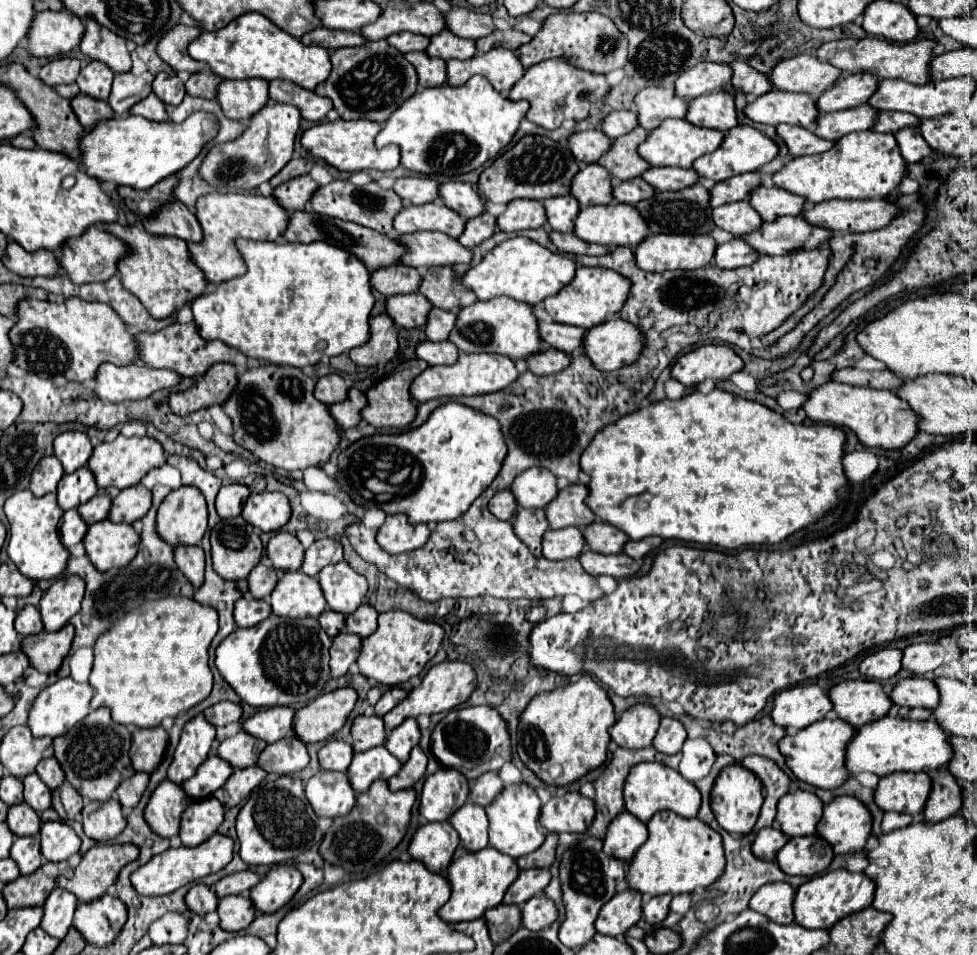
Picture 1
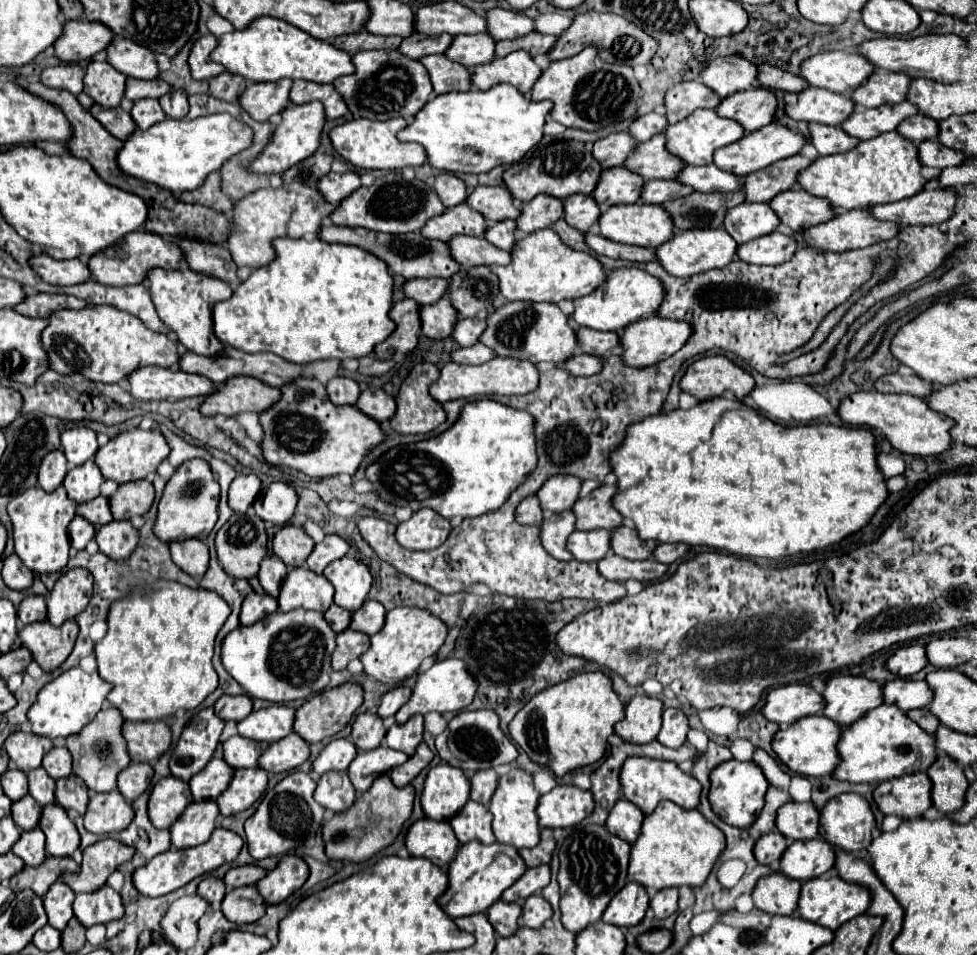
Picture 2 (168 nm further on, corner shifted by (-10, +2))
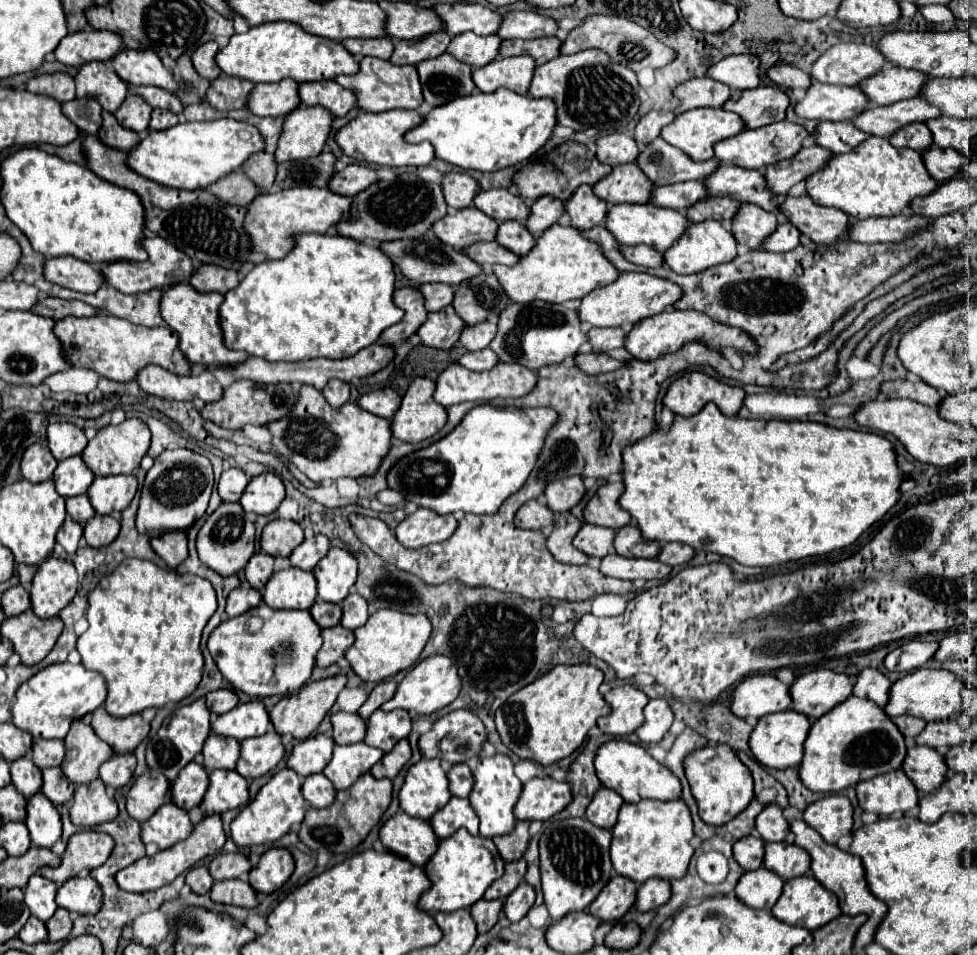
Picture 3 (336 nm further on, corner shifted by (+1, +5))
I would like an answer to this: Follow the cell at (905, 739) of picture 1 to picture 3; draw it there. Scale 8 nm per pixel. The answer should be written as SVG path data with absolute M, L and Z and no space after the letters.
M851 695L827 711L827 715L813 721L803 745L799 779L815 793L835 793L891 769L901 769L905 755L905 739L885 711L867 699Z

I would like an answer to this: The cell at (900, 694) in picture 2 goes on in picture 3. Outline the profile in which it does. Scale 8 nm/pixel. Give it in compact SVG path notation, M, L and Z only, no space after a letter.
M865 667L863 671L859 671L859 675L855 679L853 695L869 699L869 701L877 703L879 707L885 707L887 705L889 687L891 687L891 681L881 671Z

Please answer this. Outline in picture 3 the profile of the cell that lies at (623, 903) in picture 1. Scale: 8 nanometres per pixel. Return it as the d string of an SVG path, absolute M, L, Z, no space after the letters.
M613 875L589 907L589 913L601 921L619 921L635 903L637 885L621 875Z

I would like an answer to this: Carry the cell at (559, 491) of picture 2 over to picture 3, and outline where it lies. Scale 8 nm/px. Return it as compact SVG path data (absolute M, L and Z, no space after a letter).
M567 477L567 479L557 479L547 485L545 489L545 499L547 507L551 511L571 511L585 495L585 485L581 477Z

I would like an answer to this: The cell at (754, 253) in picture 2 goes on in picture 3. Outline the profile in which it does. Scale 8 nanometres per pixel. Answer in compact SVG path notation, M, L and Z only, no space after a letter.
M785 219L785 223L779 221L775 233L771 237L767 237L767 241L763 243L763 249L775 251L775 253L785 253L785 251L795 249L801 243L799 237L801 237L801 233L795 225L791 225L787 219Z

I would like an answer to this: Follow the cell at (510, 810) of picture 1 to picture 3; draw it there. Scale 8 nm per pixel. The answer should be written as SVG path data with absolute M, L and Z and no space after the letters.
M501 753L493 755L493 757L483 757L483 759L479 759L477 767L473 769L473 779L475 779L475 785L473 785L473 791L469 793L469 801L481 821L481 835L497 837L497 835L511 833L511 829L517 823L517 819L513 815L513 807L523 789L523 783L513 773L513 761Z

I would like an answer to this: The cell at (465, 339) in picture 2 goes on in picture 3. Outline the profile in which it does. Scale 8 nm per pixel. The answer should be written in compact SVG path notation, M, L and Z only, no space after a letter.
M483 321L477 325L471 325L471 329L465 329L461 333L461 345L467 351L479 351L479 349L487 349L495 337L495 329L497 325L491 321Z

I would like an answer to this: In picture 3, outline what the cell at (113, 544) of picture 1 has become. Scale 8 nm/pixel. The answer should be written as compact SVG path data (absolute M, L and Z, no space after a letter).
M95 515L91 521L87 521L85 525L85 533L83 537L87 539L87 543L91 547L105 547L111 541L115 541L115 537L119 535L119 521L111 515Z

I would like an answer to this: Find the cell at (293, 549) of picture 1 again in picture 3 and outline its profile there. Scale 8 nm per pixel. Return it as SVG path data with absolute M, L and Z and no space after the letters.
M275 519L263 527L261 549L273 557L289 557L289 553L303 541L303 529L295 521Z

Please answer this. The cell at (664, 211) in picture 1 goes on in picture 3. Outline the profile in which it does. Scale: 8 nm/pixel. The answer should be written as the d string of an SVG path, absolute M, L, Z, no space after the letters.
M709 197L705 201L695 203L693 207L687 209L687 219L689 221L707 221L707 219L717 219L729 227L733 221L737 209L741 207L741 201L735 201L731 197Z

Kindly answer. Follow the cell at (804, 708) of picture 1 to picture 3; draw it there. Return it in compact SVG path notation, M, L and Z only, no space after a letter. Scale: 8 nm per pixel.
M757 673L745 677L729 697L729 709L737 717L763 717L767 713L785 711L791 707L791 695L787 685L777 681L775 675Z

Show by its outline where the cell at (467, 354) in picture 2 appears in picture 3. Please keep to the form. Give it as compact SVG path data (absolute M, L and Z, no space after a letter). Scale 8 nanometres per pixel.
M483 349L475 353L465 353L459 363L471 371L489 371L499 363L499 357L491 349Z

